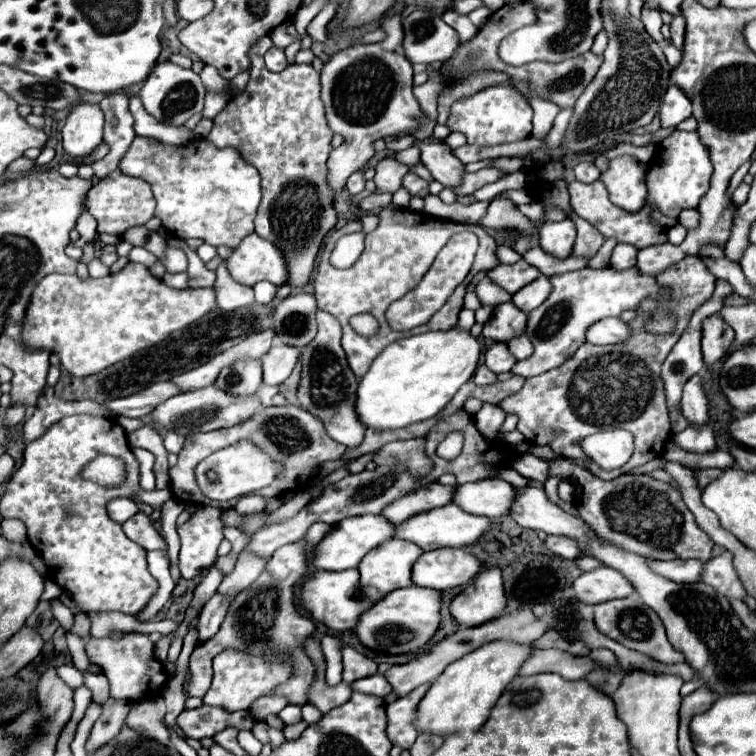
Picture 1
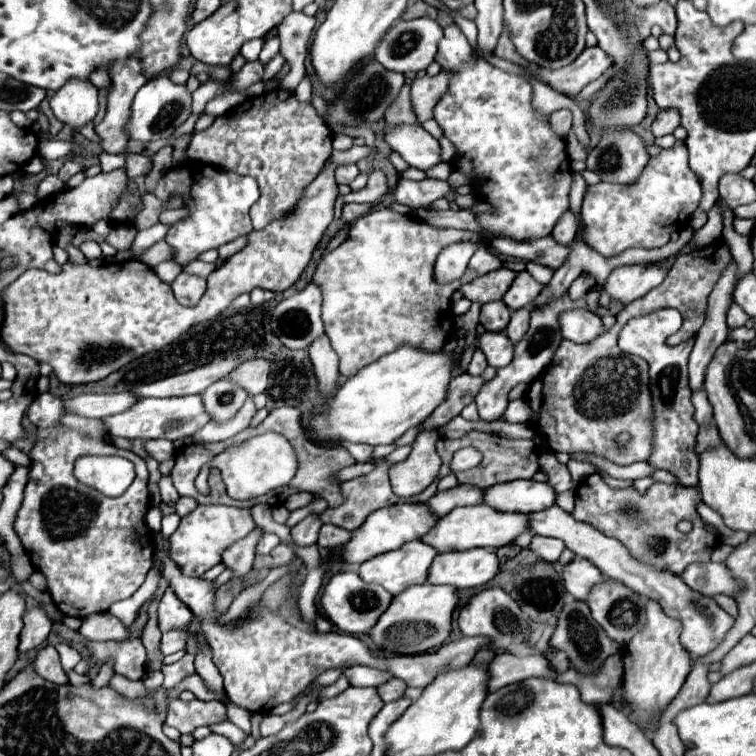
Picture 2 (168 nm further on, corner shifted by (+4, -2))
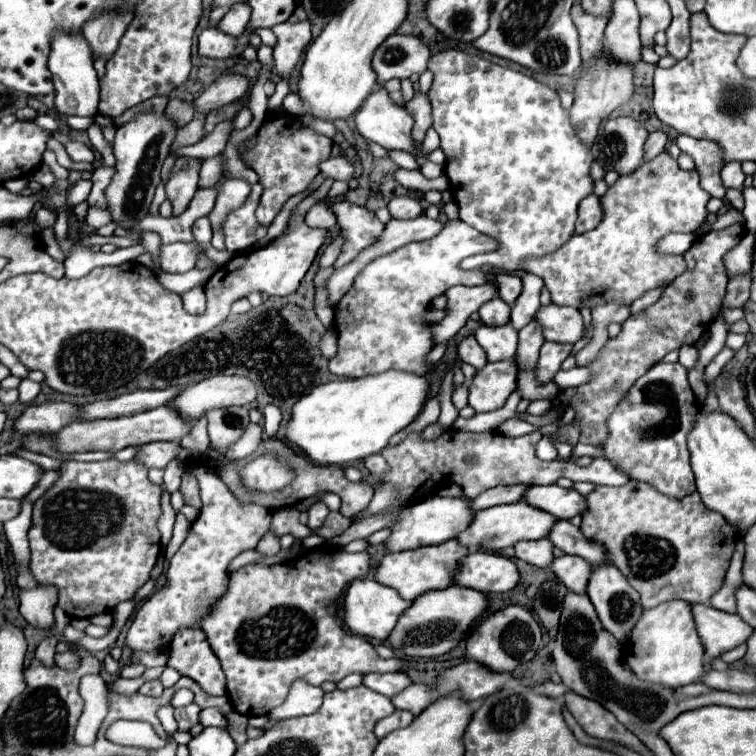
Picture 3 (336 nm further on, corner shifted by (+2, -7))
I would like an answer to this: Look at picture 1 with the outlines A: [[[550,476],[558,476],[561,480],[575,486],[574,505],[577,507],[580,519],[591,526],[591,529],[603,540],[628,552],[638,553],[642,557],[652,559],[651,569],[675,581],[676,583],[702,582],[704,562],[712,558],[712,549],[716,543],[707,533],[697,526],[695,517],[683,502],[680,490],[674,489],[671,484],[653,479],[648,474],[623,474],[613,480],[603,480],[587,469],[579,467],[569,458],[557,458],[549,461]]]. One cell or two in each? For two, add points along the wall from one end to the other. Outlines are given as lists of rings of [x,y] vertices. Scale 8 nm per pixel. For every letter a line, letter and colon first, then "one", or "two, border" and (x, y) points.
A: two, border (652, 560), (694, 558), (704, 561)

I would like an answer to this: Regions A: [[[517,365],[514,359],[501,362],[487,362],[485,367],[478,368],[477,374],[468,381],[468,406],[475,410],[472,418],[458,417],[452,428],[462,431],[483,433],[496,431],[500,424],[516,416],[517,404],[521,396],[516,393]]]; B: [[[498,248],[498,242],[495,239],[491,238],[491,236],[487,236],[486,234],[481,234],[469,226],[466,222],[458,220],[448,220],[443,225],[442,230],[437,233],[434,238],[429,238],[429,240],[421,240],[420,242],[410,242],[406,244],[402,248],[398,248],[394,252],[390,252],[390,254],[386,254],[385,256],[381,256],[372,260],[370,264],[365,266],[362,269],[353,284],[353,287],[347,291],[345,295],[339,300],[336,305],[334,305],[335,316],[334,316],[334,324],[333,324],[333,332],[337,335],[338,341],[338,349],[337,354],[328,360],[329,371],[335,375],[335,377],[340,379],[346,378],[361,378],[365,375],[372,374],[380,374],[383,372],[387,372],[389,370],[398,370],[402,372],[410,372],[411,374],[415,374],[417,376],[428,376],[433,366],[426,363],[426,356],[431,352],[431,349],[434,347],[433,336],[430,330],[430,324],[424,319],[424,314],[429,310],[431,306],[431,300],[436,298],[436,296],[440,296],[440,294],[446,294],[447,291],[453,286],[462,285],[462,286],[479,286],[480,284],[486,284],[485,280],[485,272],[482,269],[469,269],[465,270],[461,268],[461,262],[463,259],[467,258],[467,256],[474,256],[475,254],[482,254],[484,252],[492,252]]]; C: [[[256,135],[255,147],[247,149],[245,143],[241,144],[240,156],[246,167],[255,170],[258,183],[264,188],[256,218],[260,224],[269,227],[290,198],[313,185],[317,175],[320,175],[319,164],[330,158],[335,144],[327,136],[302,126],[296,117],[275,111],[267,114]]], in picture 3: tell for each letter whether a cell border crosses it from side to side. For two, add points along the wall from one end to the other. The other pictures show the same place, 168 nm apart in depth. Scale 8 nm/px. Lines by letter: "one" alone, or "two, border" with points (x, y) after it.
A: two, border (515, 391), (497, 409), (476, 413)
B: one
C: one

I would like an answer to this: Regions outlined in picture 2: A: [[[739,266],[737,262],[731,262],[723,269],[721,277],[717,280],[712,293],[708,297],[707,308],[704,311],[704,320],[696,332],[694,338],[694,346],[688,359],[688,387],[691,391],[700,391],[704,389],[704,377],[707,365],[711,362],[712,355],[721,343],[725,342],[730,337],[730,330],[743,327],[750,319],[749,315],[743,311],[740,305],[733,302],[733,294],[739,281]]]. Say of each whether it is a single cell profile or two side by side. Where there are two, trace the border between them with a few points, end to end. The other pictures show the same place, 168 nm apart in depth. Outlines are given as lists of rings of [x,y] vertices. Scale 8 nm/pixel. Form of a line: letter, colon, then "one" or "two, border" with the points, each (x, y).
A: two, border (733, 302), (726, 311), (725, 316), (725, 323), (730, 329)

